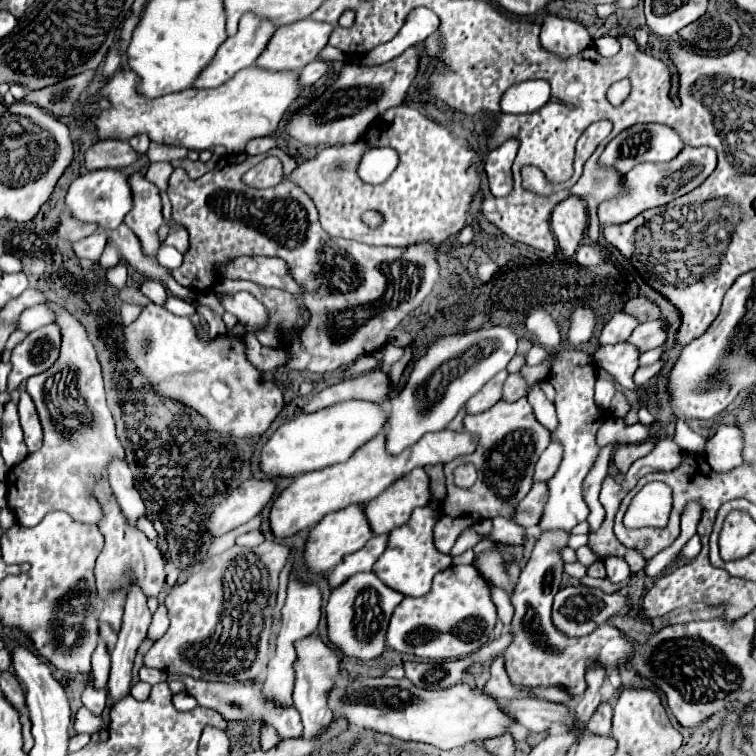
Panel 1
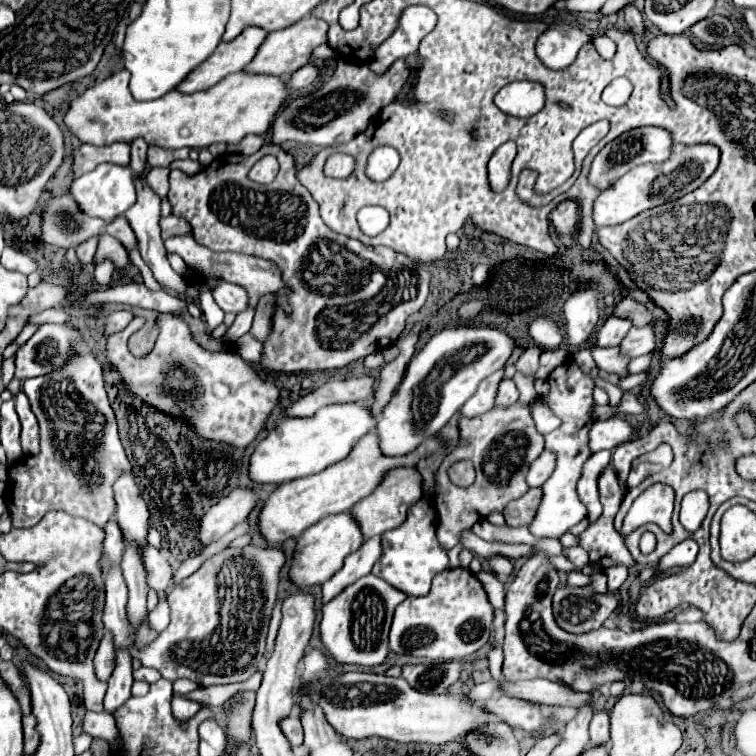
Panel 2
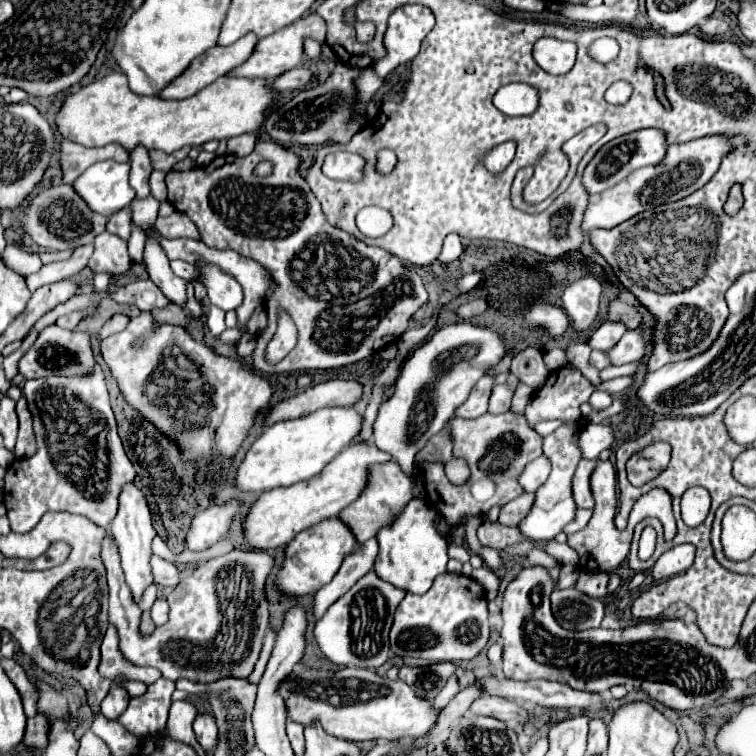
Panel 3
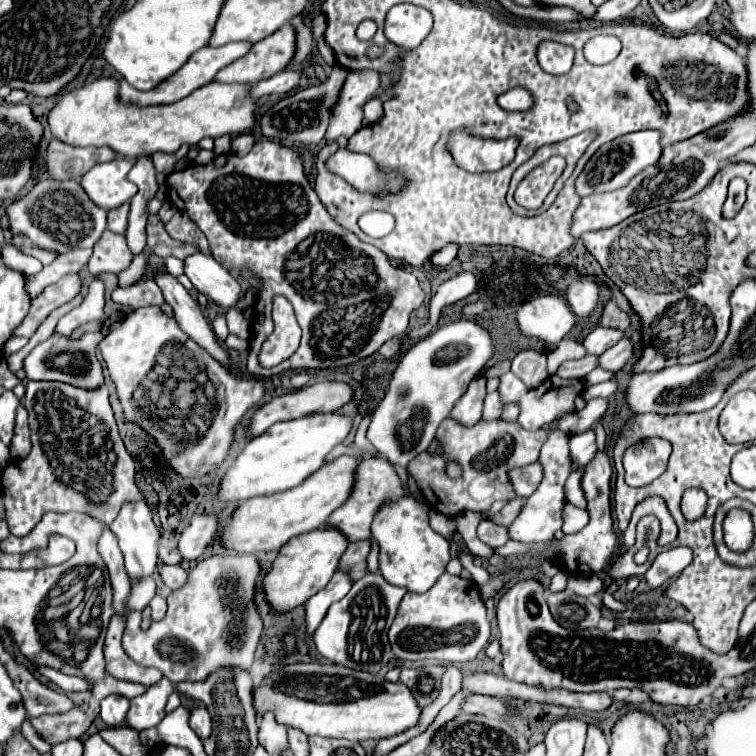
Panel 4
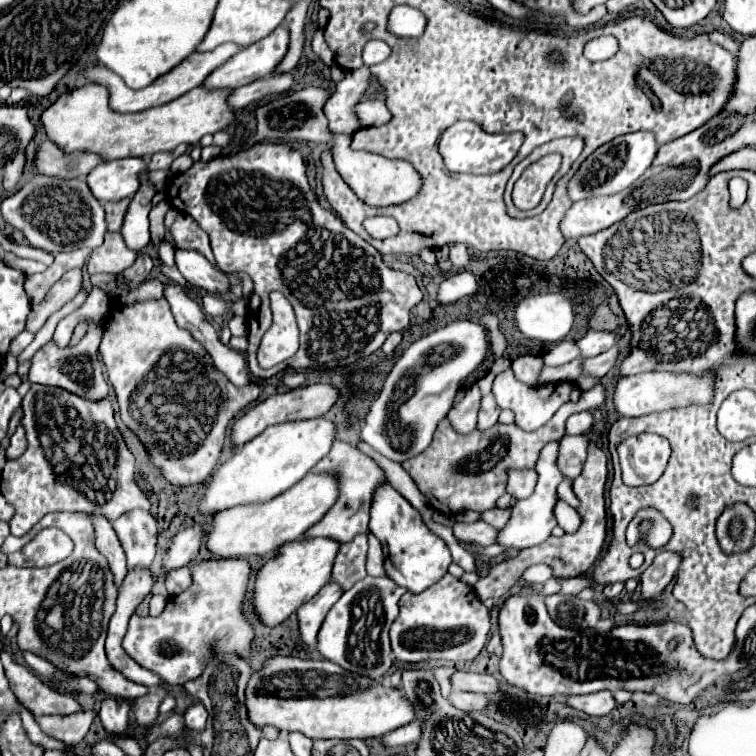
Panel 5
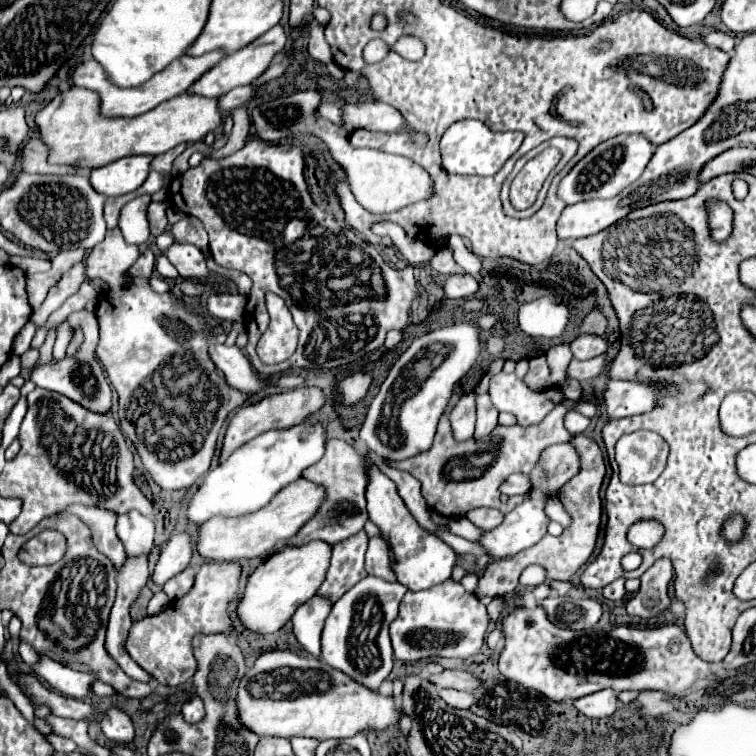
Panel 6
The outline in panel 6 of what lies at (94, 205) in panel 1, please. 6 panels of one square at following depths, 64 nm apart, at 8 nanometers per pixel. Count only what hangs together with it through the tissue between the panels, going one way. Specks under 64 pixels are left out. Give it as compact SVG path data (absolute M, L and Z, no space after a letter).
M126 156L90 172L90 184L106 198L122 196L138 190L148 172L152 156Z

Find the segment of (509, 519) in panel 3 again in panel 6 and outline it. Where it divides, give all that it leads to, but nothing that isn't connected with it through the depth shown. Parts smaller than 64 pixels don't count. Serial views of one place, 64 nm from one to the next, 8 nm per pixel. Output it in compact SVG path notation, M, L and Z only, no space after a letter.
M476 508L476 510L470 510L466 514L466 518L470 522L474 522L476 526L488 530L488 528L496 528L502 524L504 520L504 514L500 510L490 510L490 508Z

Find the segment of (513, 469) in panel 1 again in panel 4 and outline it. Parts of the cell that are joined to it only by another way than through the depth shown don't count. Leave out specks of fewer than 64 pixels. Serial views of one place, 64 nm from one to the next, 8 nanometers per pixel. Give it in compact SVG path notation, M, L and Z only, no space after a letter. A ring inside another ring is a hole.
M444 420L436 432L442 442L444 456L422 452L416 456L408 468L416 478L418 486L424 492L424 498L430 506L450 518L472 510L472 512L488 512L492 502L496 500L512 500L516 498L508 472L512 468L526 466L536 462L540 456L540 448L548 434L544 430L524 430L518 422L504 422L504 420L478 420L474 426L464 426L456 420ZM446 460L456 460L464 468L462 480L450 480L446 476Z

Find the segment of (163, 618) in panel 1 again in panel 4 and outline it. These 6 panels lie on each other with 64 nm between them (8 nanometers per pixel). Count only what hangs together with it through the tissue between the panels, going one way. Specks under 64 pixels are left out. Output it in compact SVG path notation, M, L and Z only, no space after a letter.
M154 596L154 600L150 602L150 608L152 608L152 620L162 620L166 616L166 600L160 598L160 596Z

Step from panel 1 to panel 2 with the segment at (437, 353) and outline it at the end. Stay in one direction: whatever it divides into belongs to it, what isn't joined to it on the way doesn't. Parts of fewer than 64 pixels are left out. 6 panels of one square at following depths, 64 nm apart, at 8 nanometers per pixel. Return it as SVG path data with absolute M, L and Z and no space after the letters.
M446 328L410 360L404 380L378 420L380 448L388 456L410 454L426 436L438 434L492 372L502 370L514 350L514 340L496 328Z

